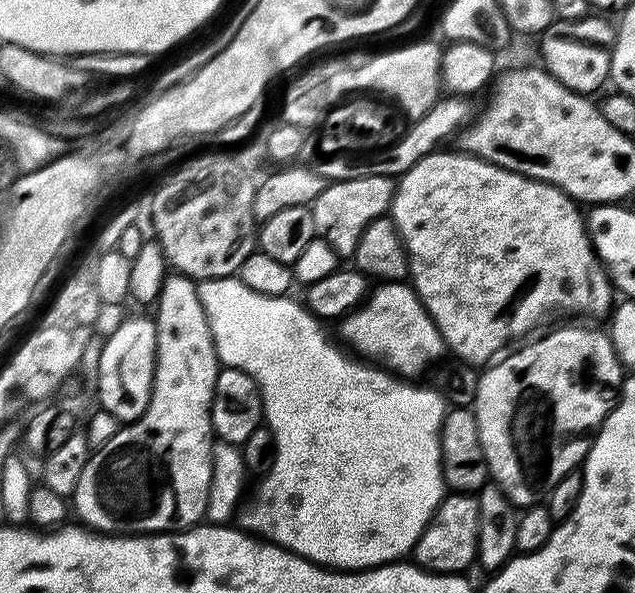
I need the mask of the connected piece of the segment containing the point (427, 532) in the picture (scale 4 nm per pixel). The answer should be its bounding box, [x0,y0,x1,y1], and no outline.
[410,492,478,574]

